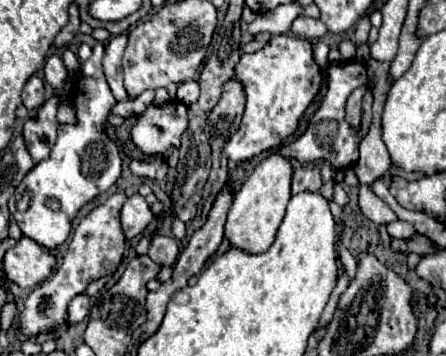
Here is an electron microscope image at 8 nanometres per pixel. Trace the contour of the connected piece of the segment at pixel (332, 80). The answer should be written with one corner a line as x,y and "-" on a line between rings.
345,64
345,66
331,66
327,70
327,94
323,96
323,102
319,106
319,110
313,114
313,118
309,120
309,126
305,130
303,136
299,136
295,142
281,146
279,154
289,158
289,160
299,160
299,162
317,162
317,160
327,160
331,164
333,170
343,170
343,168
351,168
357,162
357,148
359,148
359,140
355,136
355,132
351,130
351,126
345,122
345,102
349,98
349,94
359,88
359,86
367,86
367,72
363,64

